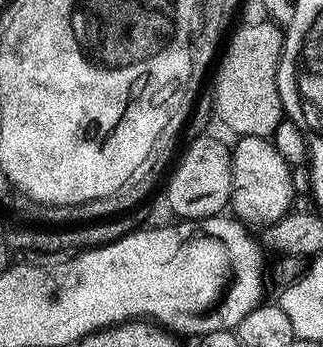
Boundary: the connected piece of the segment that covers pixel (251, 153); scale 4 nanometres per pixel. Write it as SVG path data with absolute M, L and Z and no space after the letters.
M242 136L231 150L231 200L230 209L233 208L234 217L248 227L262 228L272 222L281 220L291 210L291 202L297 193L295 182L291 179L293 167L277 152L274 141L257 136Z

